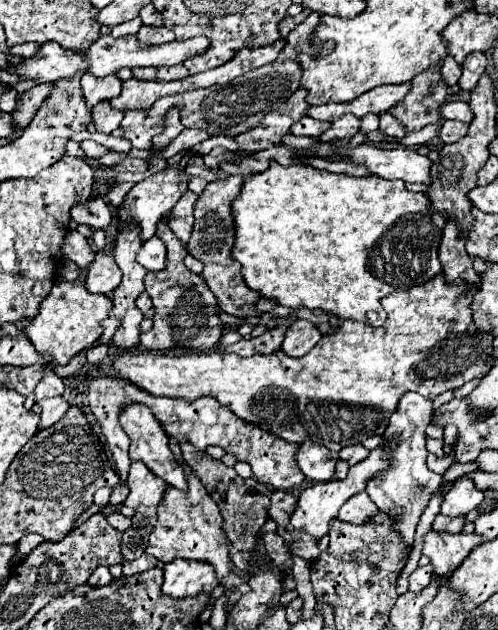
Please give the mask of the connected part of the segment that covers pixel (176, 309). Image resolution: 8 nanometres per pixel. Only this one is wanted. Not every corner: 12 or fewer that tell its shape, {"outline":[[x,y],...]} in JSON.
{"outline":[[170,227],[156,235],[166,269],[146,273],[154,327],[148,351],[206,353],[222,337],[216,297],[186,269]]}

